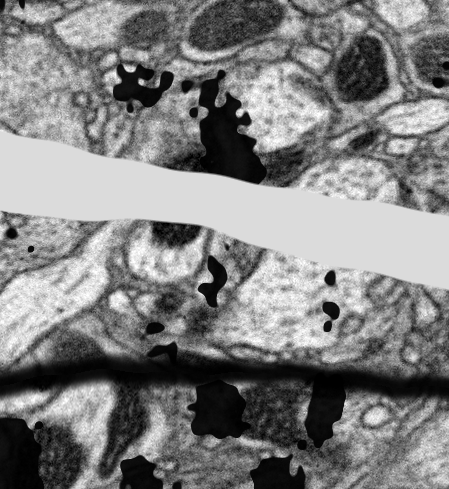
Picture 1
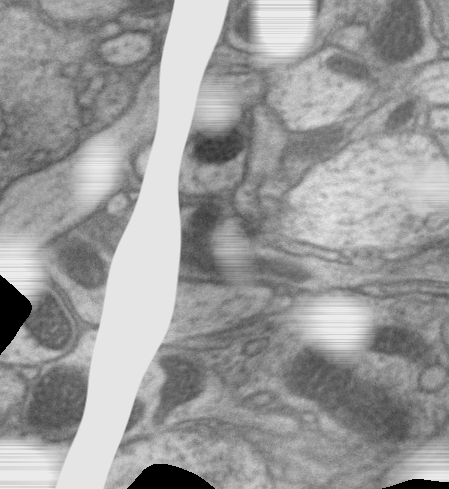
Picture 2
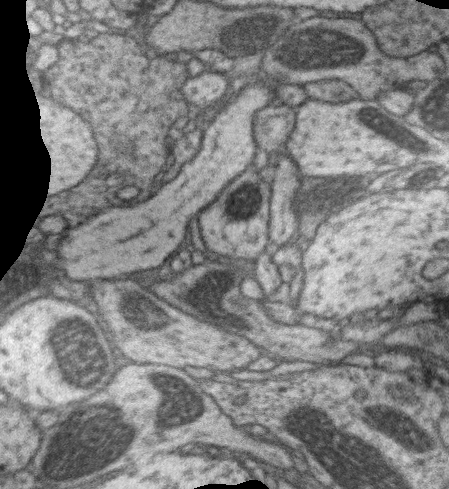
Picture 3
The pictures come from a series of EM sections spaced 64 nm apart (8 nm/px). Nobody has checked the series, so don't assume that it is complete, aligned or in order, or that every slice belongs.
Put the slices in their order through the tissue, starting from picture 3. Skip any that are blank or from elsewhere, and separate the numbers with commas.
3, 2, 1

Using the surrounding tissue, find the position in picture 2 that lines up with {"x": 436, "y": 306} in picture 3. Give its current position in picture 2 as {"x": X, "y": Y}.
{"x": 443, "y": 250}

